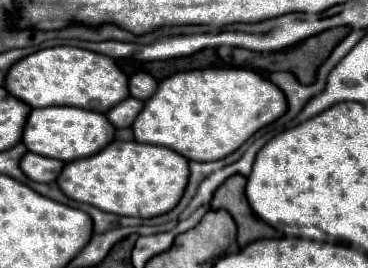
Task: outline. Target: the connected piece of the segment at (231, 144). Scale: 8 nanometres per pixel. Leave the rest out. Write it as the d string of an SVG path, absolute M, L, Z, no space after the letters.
M244 68L190 70L190 72L176 72L158 84L158 90L144 102L142 112L132 124L132 132L136 142L166 146L182 154L186 160L212 162L212 160L222 160L234 150L238 150L256 130L272 124L284 112L286 112L286 102L282 90L278 86L272 86L270 80L262 78L252 70L244 70Z

